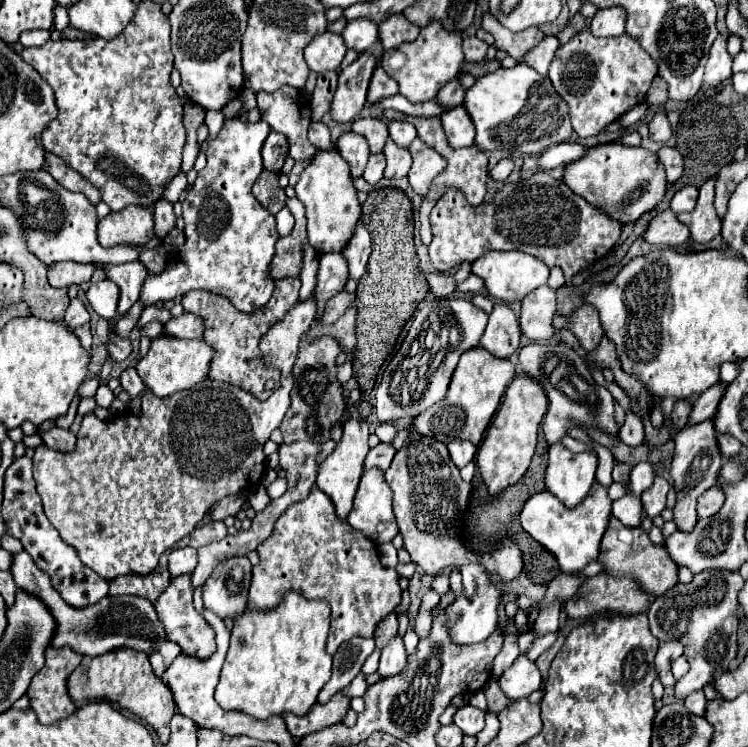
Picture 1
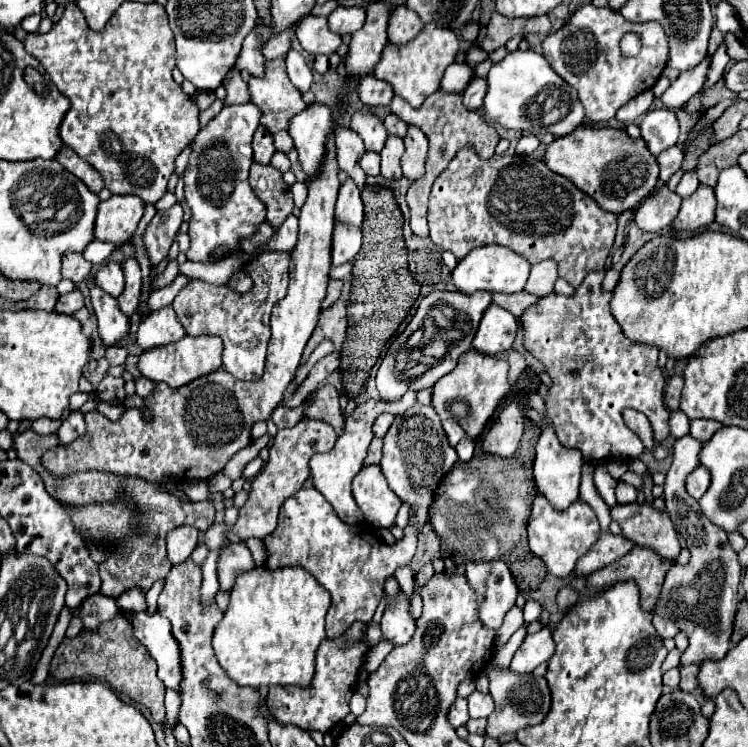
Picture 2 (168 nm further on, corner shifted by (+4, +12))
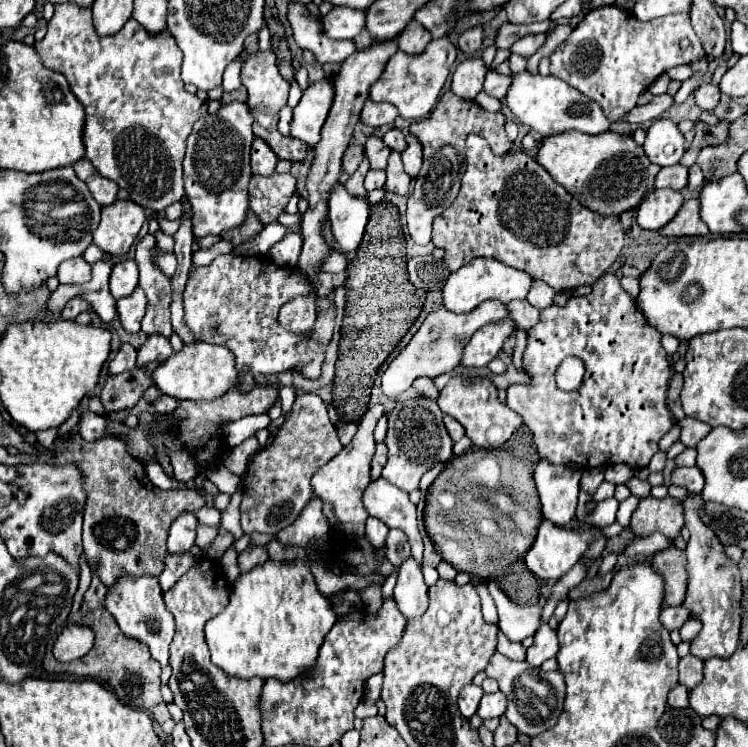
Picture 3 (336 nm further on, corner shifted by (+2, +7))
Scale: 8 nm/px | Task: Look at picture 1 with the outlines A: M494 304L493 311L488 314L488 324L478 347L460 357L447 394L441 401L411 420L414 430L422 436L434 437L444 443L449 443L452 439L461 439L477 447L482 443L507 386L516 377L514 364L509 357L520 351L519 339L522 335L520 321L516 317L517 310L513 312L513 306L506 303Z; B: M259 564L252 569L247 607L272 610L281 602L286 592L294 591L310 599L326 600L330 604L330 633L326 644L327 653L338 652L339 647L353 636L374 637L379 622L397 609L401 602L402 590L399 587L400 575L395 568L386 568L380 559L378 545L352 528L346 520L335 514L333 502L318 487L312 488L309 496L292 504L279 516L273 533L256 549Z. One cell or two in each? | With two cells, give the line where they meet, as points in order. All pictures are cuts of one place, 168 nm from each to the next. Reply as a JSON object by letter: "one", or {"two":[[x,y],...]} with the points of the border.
{"A":{"two":[[478,347],[482,347],[498,358],[508,359]]},"B":"one"}

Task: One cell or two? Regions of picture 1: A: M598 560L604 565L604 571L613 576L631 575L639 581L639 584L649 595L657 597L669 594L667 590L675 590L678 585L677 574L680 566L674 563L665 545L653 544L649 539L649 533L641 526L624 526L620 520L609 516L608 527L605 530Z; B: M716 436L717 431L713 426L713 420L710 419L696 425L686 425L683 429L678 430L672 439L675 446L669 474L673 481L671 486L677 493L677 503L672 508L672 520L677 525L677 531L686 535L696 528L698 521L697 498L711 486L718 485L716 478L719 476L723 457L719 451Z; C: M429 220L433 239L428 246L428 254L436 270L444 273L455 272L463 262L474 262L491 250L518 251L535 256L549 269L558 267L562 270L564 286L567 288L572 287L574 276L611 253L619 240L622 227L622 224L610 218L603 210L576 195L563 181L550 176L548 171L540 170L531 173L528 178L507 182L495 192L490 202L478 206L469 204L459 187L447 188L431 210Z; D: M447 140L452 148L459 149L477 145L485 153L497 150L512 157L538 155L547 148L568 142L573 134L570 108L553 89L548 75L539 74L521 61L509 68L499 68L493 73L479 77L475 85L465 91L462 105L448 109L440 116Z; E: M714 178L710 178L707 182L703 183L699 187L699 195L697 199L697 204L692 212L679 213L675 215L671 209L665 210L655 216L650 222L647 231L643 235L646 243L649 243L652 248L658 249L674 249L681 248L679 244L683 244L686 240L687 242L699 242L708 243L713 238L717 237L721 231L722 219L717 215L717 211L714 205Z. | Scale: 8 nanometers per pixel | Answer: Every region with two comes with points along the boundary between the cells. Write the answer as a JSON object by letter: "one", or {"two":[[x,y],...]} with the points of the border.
{"A":"one","B":"one","C":"one","D":{"two":[[462,105],[474,126],[474,144]]},"E":{"two":[[678,215],[677,218],[688,228],[689,241]]}}

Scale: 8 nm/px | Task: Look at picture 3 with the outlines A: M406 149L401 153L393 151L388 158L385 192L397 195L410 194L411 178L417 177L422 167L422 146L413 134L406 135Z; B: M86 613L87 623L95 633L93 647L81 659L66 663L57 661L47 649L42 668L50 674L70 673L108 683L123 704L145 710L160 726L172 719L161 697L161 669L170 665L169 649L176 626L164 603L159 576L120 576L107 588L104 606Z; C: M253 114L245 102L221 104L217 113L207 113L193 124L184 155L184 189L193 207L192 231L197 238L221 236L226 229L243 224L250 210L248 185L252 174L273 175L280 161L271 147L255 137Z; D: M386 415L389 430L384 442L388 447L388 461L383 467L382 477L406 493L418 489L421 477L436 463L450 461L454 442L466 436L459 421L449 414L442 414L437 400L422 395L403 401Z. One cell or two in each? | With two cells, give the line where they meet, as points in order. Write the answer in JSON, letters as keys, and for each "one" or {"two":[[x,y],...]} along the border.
{"A":{"two":[[401,153],[403,169],[411,177]]},"B":{"two":[[104,606],[128,636],[140,640],[148,648],[161,668]]},"C":{"two":[[256,138],[251,143],[249,154],[249,165],[252,173]]},"D":{"two":[[442,414],[444,426],[453,442]]}}

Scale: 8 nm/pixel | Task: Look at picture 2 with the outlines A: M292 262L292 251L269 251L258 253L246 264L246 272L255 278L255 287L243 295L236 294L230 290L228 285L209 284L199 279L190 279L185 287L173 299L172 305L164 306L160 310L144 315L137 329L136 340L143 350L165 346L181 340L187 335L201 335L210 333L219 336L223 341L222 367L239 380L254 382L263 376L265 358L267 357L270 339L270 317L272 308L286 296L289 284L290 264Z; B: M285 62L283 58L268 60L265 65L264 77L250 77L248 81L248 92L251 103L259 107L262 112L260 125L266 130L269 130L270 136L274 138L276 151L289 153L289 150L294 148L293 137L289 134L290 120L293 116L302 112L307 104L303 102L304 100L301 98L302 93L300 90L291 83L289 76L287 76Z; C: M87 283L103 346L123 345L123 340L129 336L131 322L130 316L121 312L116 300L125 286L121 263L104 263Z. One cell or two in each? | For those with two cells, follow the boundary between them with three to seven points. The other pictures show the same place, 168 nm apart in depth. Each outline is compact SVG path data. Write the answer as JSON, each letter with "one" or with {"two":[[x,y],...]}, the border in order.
{"A":{"two":[[172,305],[171,307],[176,313],[177,319],[188,334]]},"B":"one","C":{"two":[[91,281],[103,290],[115,299]]}}

